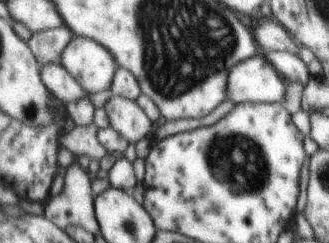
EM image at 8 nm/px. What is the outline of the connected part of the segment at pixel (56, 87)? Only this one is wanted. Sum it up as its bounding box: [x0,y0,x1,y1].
[41,64,88,102]

